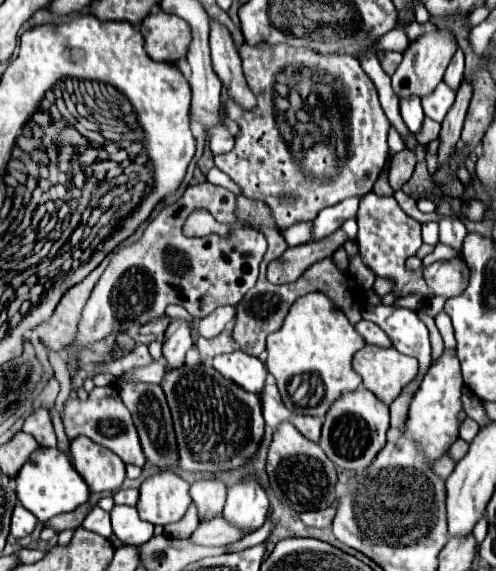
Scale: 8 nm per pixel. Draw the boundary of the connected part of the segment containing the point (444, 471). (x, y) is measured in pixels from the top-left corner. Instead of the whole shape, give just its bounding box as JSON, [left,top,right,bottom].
[431,454,455,480]

